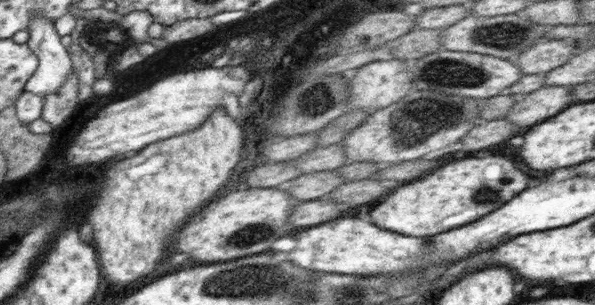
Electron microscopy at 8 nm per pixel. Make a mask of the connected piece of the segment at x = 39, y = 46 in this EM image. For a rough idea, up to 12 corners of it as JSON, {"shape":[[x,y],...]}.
{"shape":[[33,16],[27,46],[38,60],[23,90],[53,94],[73,70],[53,23]]}

